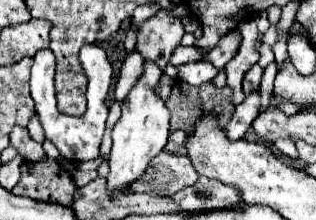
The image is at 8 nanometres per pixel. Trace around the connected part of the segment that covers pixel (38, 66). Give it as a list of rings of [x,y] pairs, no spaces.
[[[97,43],[84,45],[79,51],[79,60],[82,69],[84,69],[84,75],[88,79],[87,109],[82,117],[64,115],[57,109],[57,100],[54,99],[54,53],[50,49],[42,49],[42,51],[38,51],[38,55],[34,55],[32,79],[30,79],[32,99],[36,103],[36,113],[40,117],[40,123],[46,131],[46,139],[50,139],[58,147],[60,155],[70,161],[88,161],[88,159],[96,159],[100,155],[104,123],[108,119],[106,98],[113,76],[113,69],[107,54]]]

